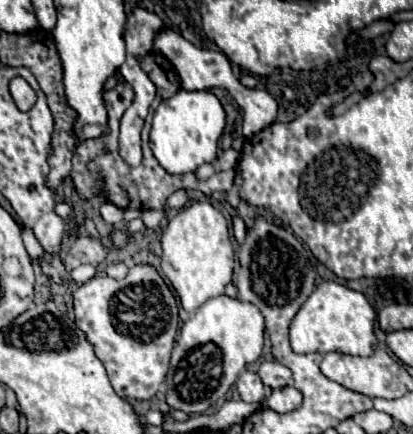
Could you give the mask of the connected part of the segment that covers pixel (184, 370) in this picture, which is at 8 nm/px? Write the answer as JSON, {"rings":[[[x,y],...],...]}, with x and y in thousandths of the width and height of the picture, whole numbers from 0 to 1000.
{"rings":[[[525,682],[501,691],[438,756],[400,866],[409,940],[453,954],[496,954],[535,922],[584,853],[617,834],[637,806],[637,724],[603,696]]]}

